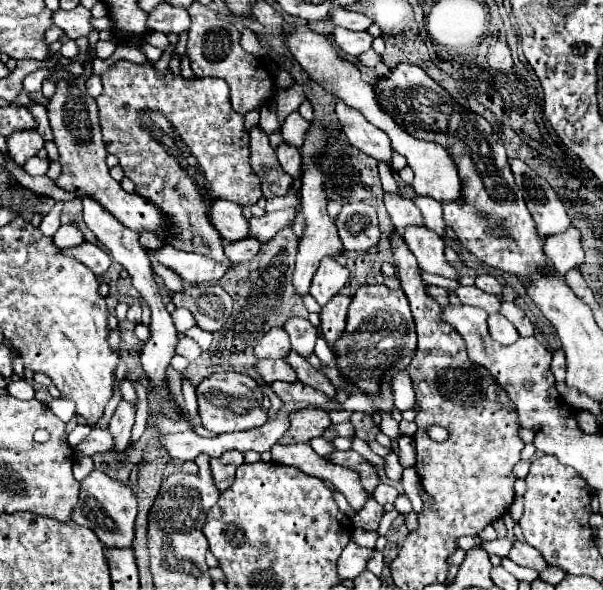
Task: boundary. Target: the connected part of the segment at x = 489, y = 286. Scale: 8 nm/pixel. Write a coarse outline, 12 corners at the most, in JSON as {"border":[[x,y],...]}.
{"border":[[479,275],[475,285],[491,295],[501,295],[499,281],[491,275]]}

